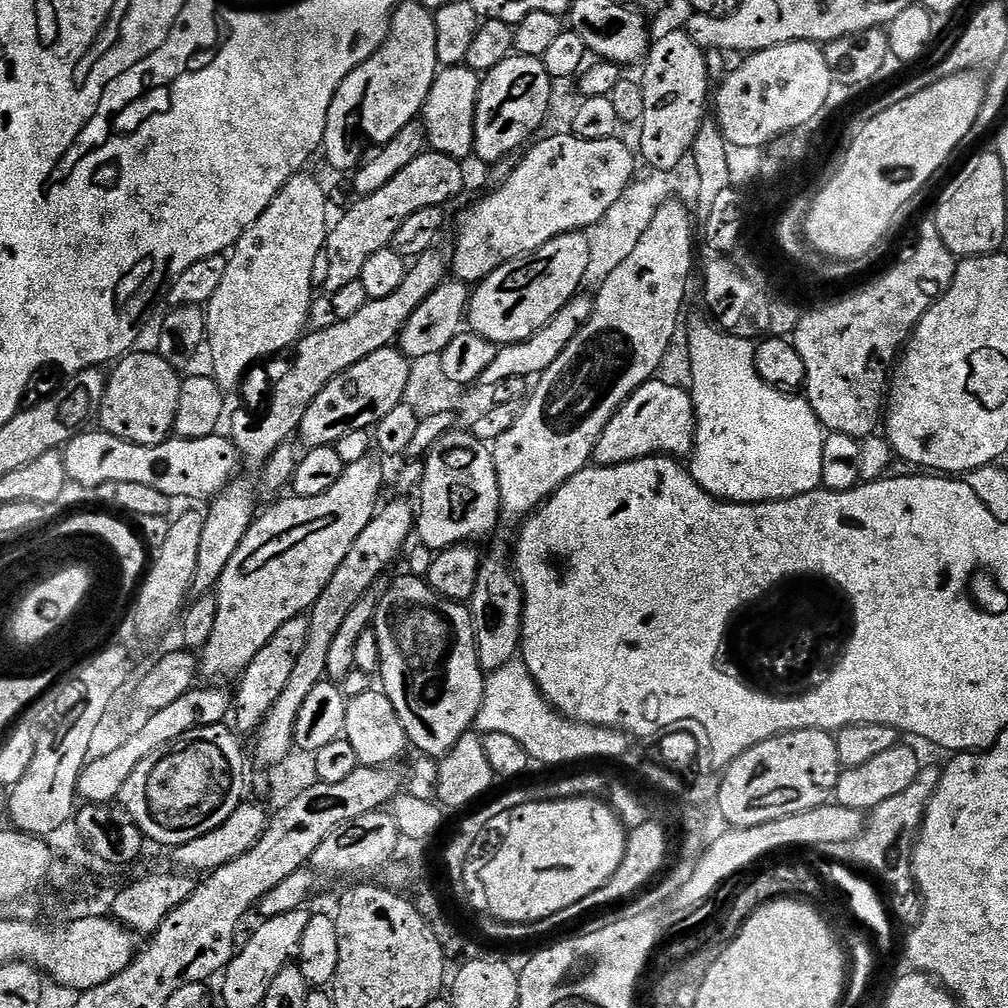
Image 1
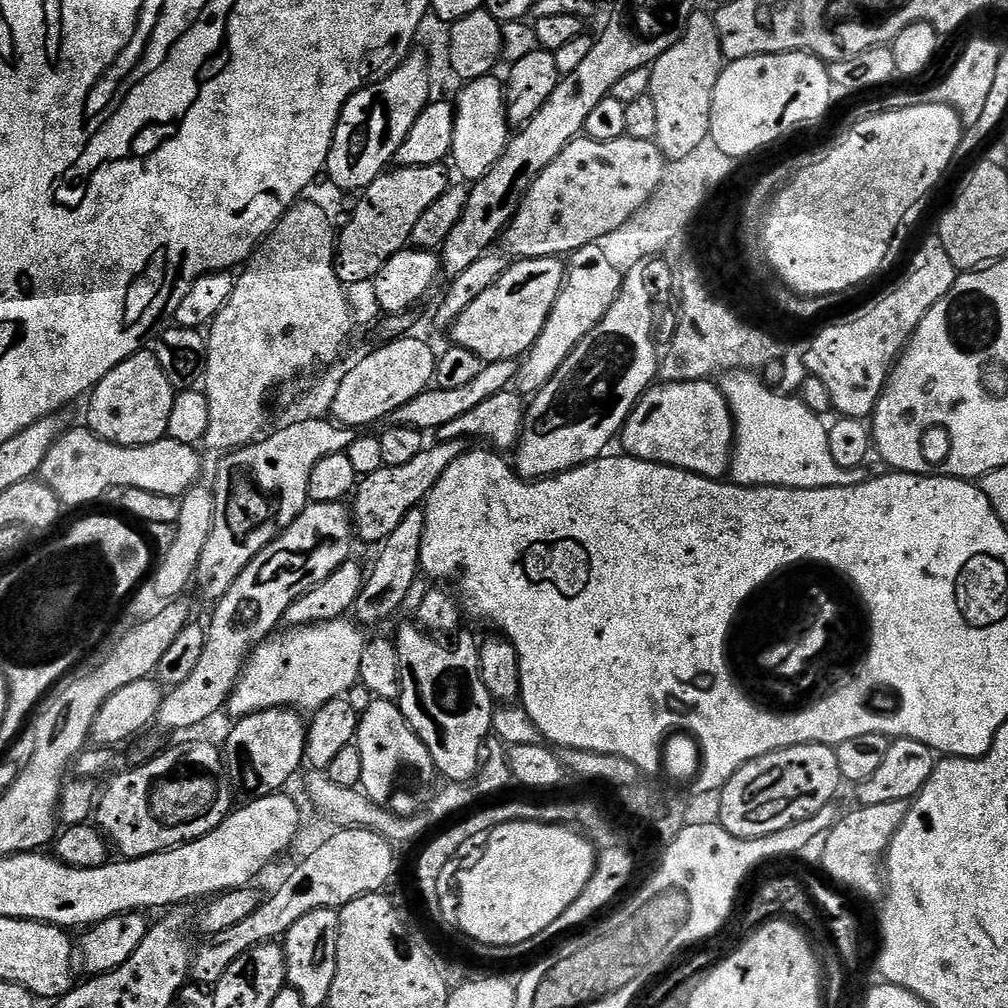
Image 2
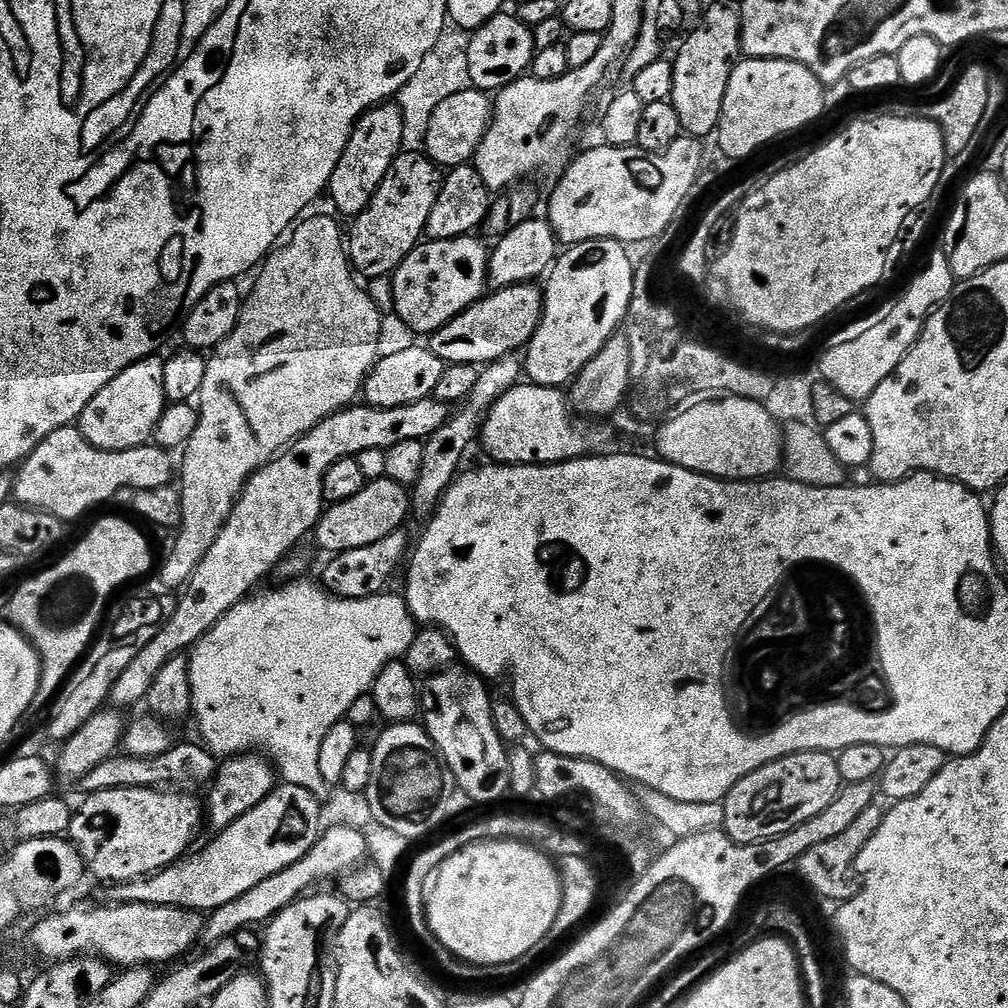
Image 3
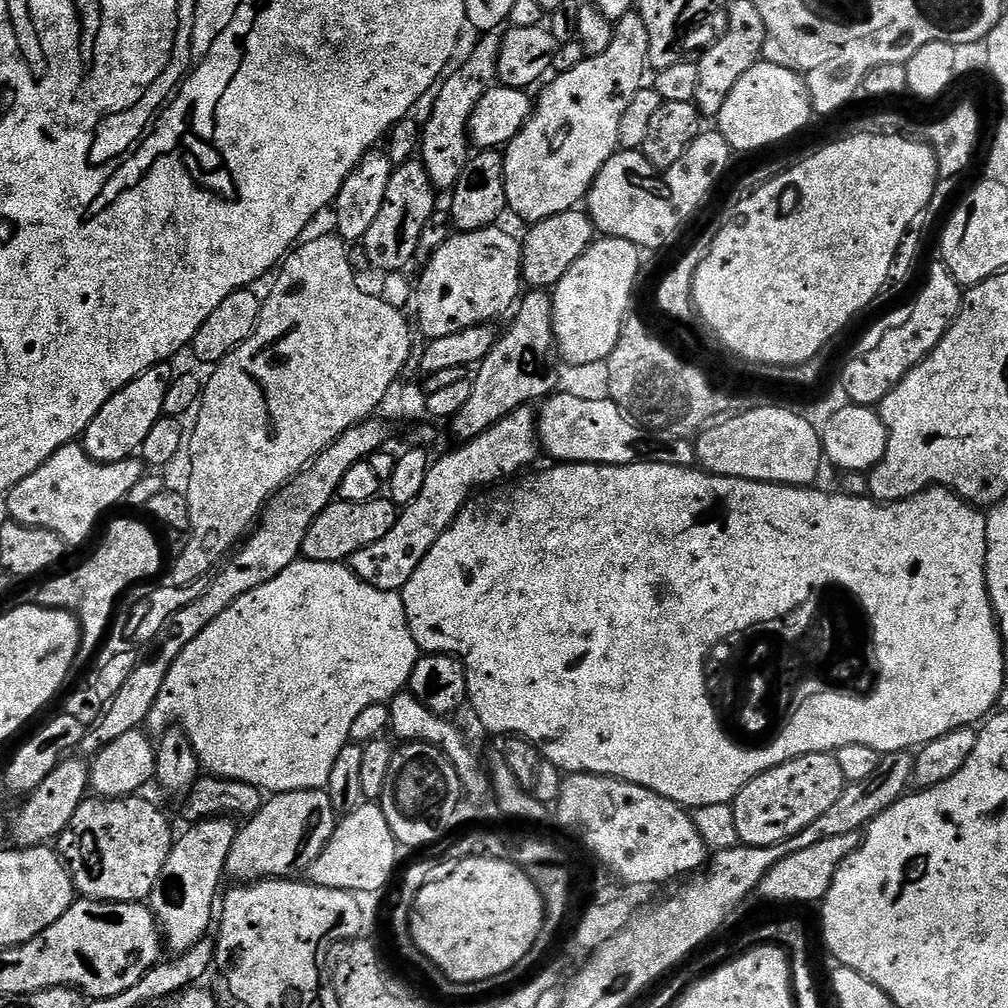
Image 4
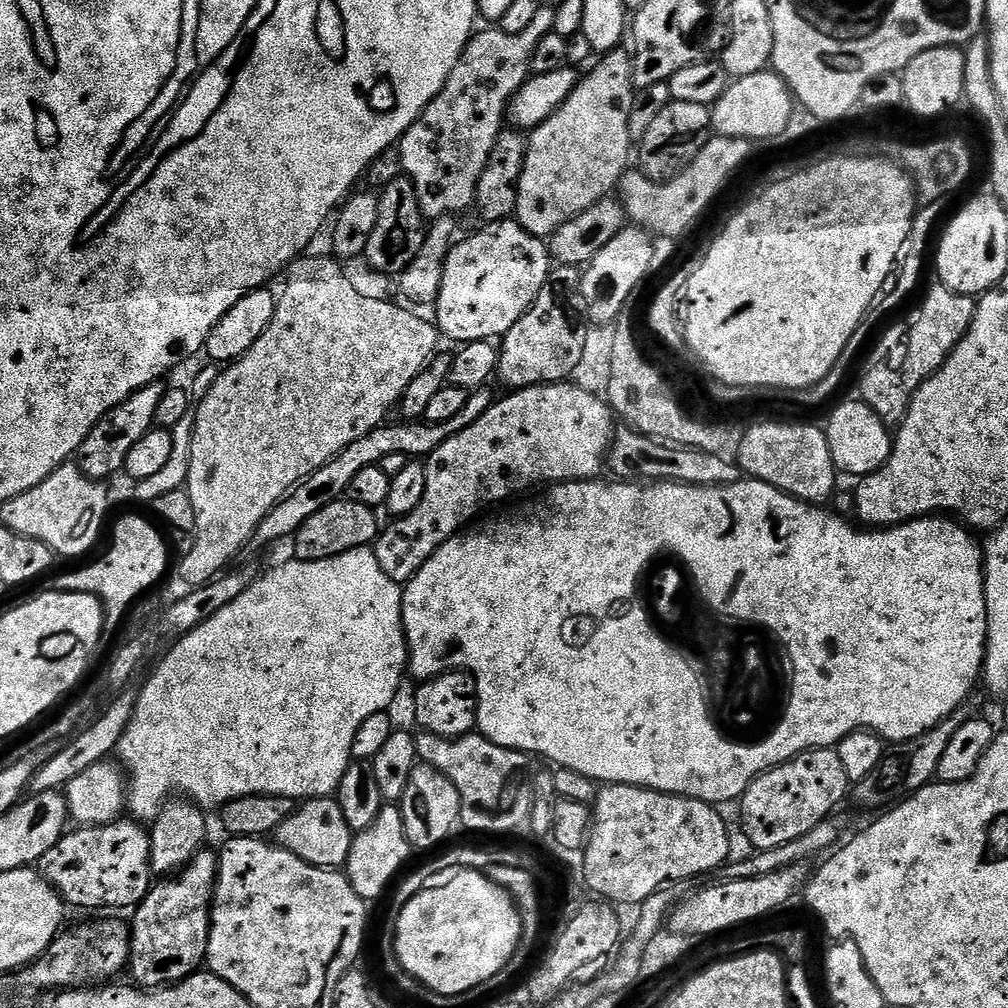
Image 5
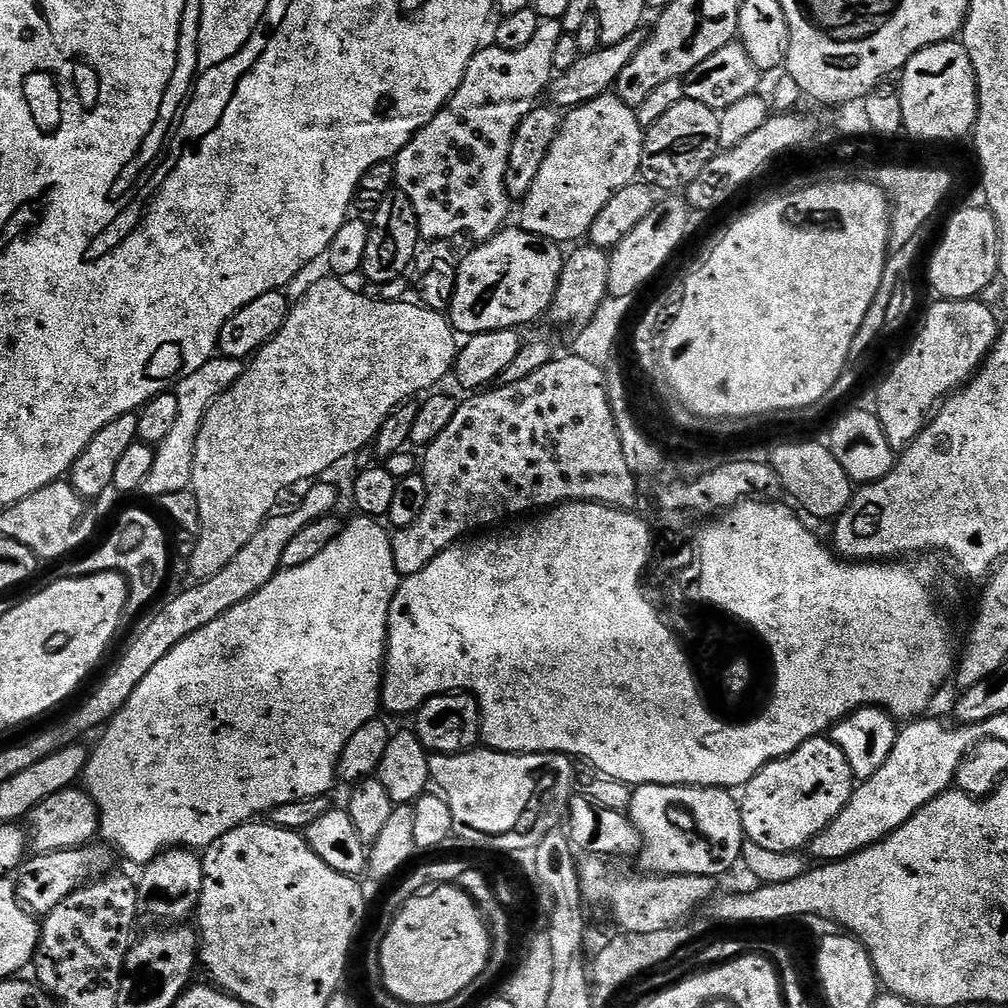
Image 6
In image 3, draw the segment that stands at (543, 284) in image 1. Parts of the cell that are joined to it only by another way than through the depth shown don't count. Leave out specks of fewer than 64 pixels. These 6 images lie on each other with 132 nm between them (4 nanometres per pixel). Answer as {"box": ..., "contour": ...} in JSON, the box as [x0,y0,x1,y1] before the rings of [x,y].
{"box":[426,283,544,366],"contour":[[[535,283],[515,284],[485,295],[477,304],[471,304],[444,328],[427,337],[426,347],[438,354],[445,365],[475,364],[487,366],[504,356],[519,353],[527,345],[539,326],[543,314],[544,297]]]}

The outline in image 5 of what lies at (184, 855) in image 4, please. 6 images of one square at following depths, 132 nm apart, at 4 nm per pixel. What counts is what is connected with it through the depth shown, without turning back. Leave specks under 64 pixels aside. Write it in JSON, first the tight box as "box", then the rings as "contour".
{"box":[128,850,220,988],"contour":[[[201,850],[171,878],[149,888],[146,898],[131,913],[132,950],[128,957],[131,979],[142,988],[166,988],[201,971],[208,959],[208,931],[212,925],[212,898],[220,858],[215,851]]]}

